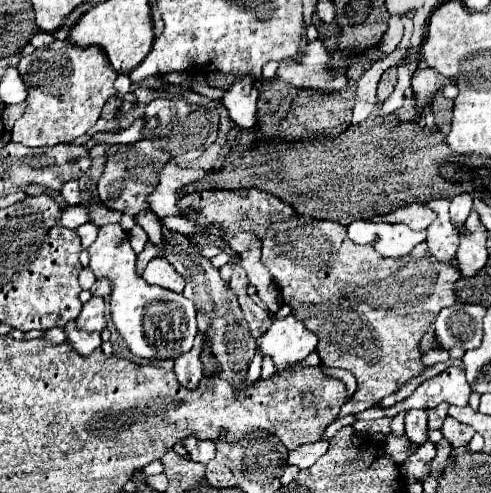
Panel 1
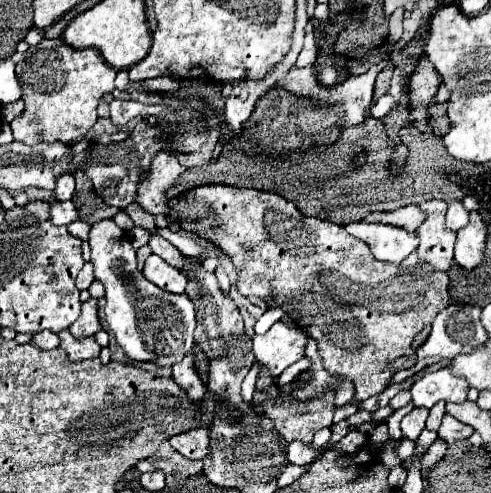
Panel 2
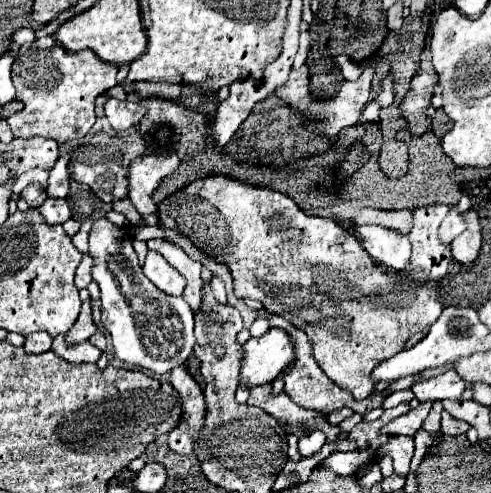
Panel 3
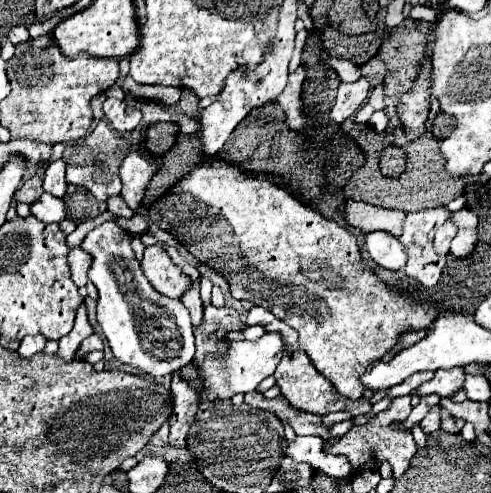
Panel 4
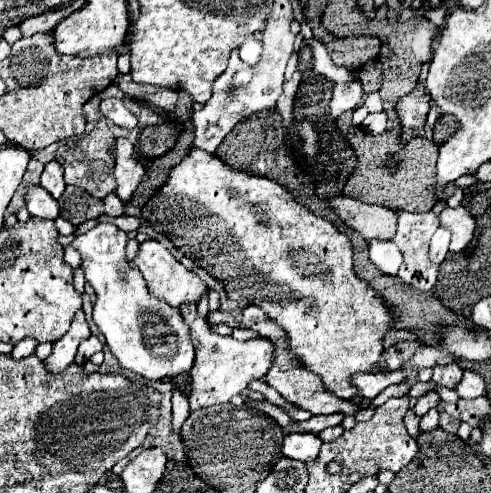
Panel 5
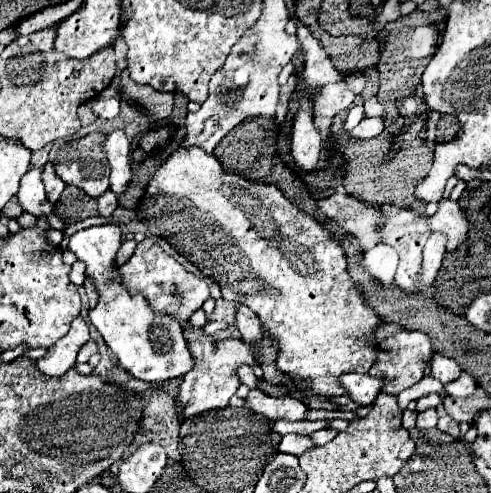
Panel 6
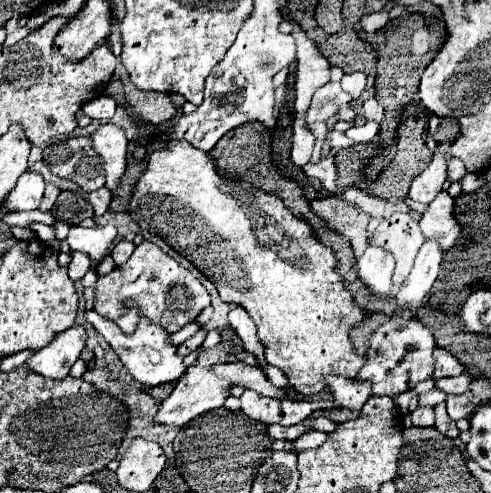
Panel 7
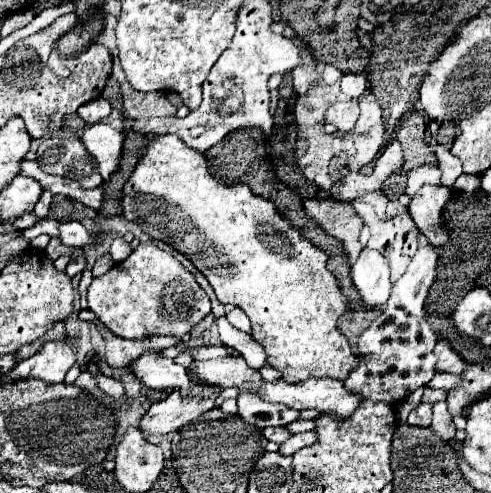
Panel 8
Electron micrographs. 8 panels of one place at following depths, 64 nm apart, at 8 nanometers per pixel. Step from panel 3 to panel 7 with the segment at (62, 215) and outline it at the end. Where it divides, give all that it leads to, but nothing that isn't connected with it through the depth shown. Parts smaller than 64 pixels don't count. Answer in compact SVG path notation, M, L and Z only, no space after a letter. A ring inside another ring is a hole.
M24 172L14 190L4 198L4 208L6 212L22 212L22 210L36 210L42 194L44 194L44 180L40 174L32 174L32 172Z

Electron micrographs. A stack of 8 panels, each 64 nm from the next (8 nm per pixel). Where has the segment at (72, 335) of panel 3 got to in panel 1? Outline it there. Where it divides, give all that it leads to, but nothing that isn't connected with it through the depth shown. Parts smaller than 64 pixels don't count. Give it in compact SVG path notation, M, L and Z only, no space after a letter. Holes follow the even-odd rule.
M92 296L90 302L82 306L80 316L76 318L76 328L84 332L102 332L106 328L104 320L104 300Z

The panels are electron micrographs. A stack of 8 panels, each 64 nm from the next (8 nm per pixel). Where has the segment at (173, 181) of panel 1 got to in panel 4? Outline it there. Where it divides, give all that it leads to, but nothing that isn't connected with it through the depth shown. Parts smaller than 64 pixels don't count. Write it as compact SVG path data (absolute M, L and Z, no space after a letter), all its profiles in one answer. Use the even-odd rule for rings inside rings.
M130 148L120 164L120 180L122 180L122 192L120 196L124 198L124 202L132 208L138 210L140 208L140 200L144 194L144 188L148 184L148 180L152 178L152 172L156 170L156 160L154 158L146 158L142 156L138 150Z

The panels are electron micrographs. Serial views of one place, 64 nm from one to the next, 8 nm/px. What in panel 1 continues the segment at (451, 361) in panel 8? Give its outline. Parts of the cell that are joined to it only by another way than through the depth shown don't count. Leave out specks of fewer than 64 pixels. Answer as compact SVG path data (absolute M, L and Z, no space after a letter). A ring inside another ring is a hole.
M450 366L448 370L440 372L438 376L422 382L412 392L412 396L408 396L404 402L390 406L386 410L386 416L392 418L400 410L412 410L412 408L430 410L430 408L438 406L440 402L448 402L448 404L454 404L454 406L466 406L470 392L472 390L470 390L470 384L464 376L464 370Z

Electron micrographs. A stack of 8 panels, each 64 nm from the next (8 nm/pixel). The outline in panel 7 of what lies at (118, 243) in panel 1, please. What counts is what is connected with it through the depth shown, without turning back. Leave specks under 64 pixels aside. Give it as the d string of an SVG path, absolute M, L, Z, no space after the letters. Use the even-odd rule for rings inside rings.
M106 224L104 228L72 226L66 236L66 242L72 250L80 250L96 262L100 262L100 258L106 256L106 250L114 244L114 240L116 240L116 228L112 224ZM86 310L84 318L106 338L106 342L112 346L112 350L120 356L126 370L140 384L160 386L166 382L176 382L186 372L186 368L182 364L182 356L176 354L176 346L170 346L166 342L170 332L164 332L164 328L160 328L158 324L148 324L148 320L142 320L140 328L136 328L136 334L124 336L124 332L120 332L120 328L116 328L116 324L110 324L110 320L104 320L104 316L96 314L94 310Z

